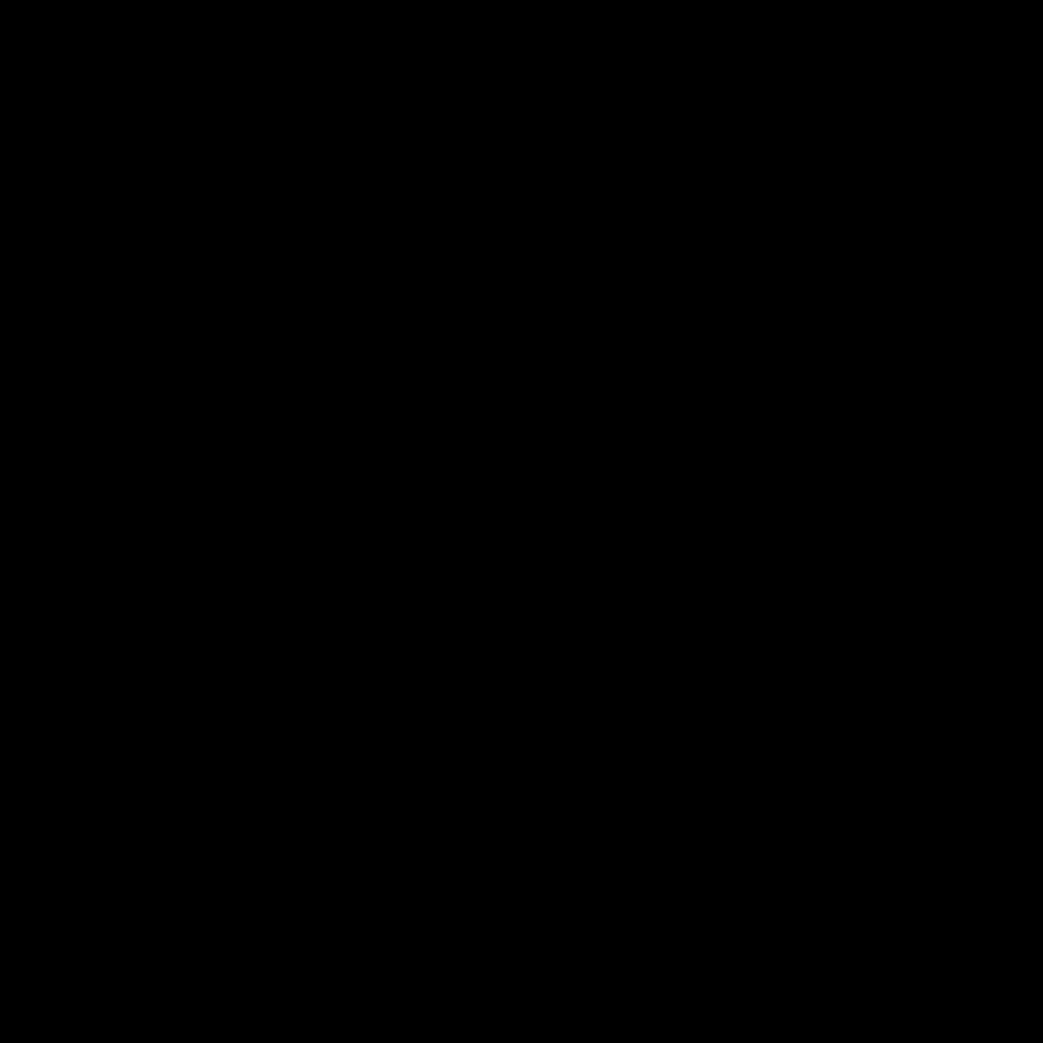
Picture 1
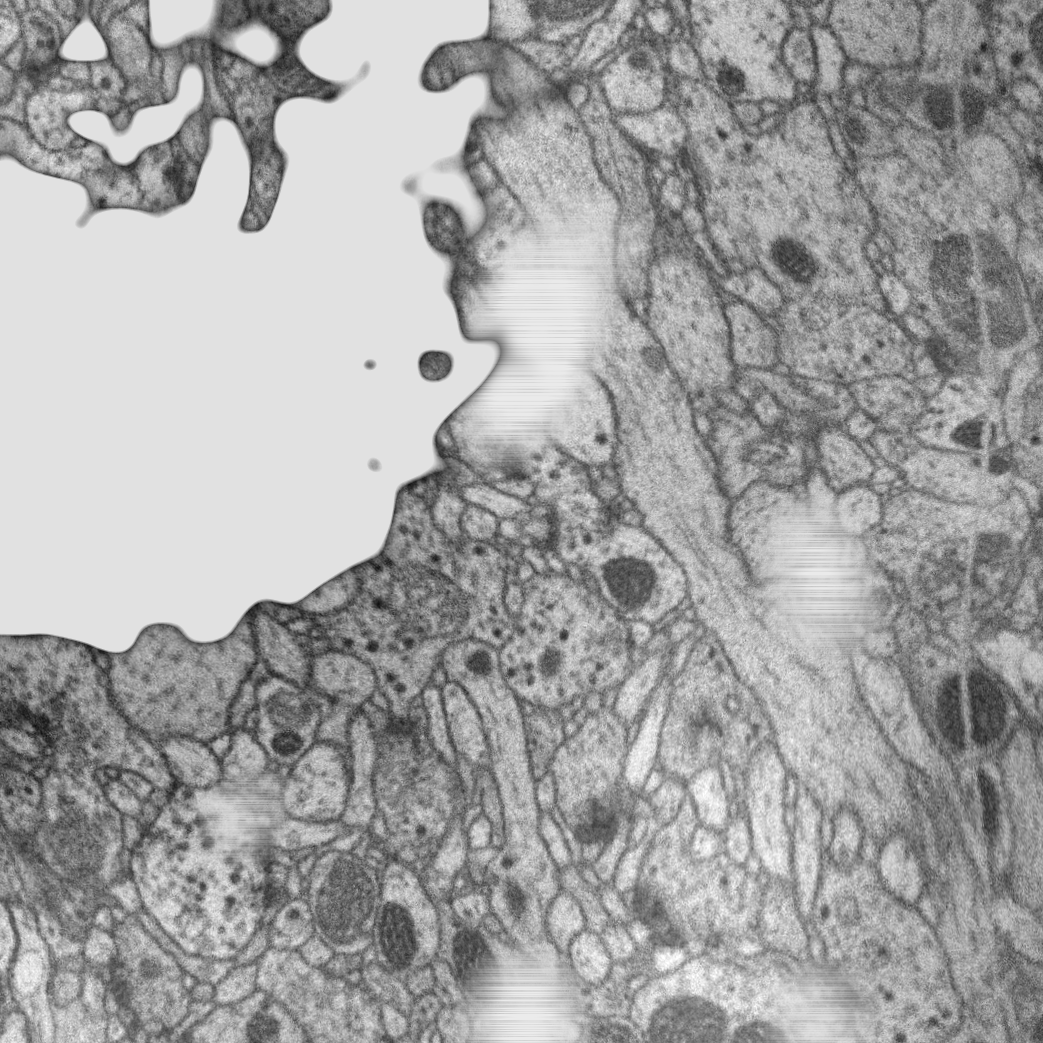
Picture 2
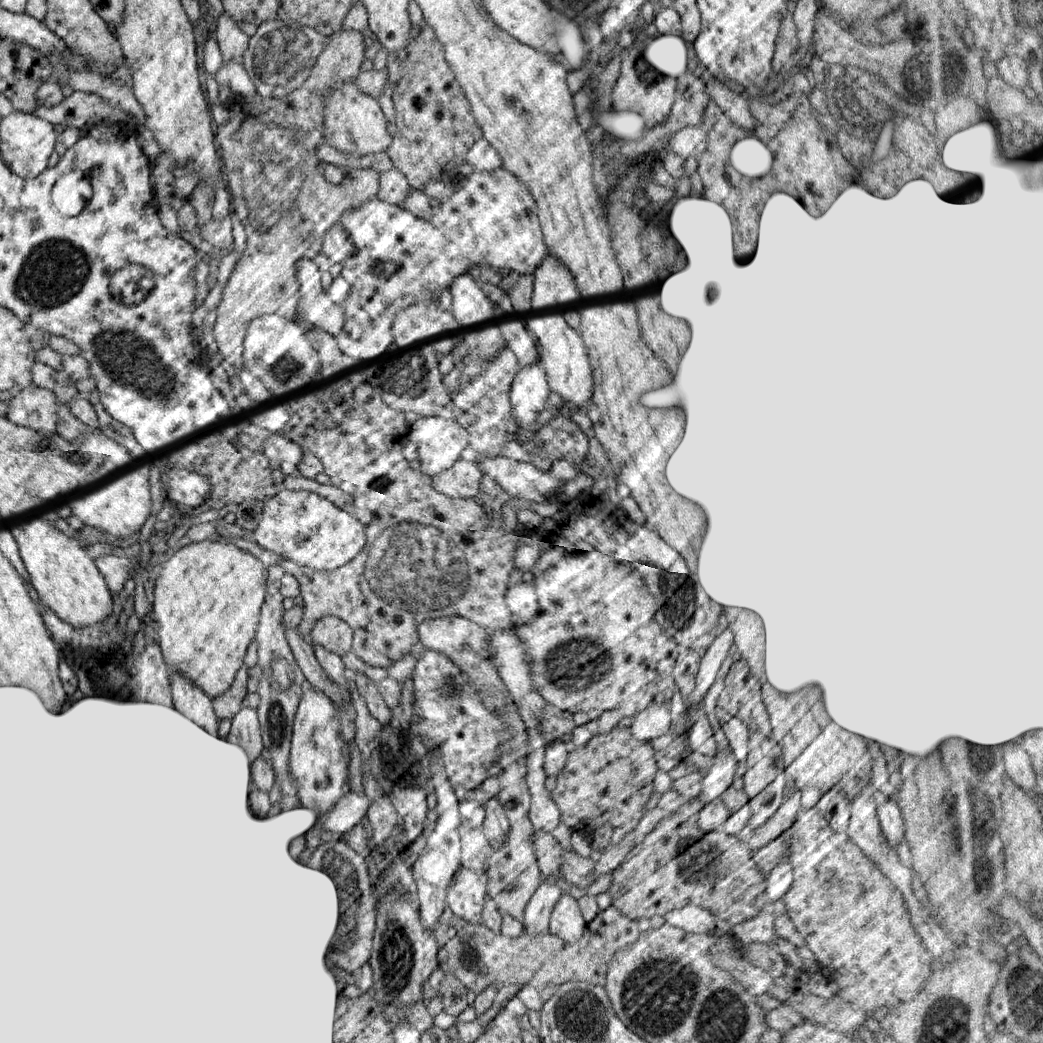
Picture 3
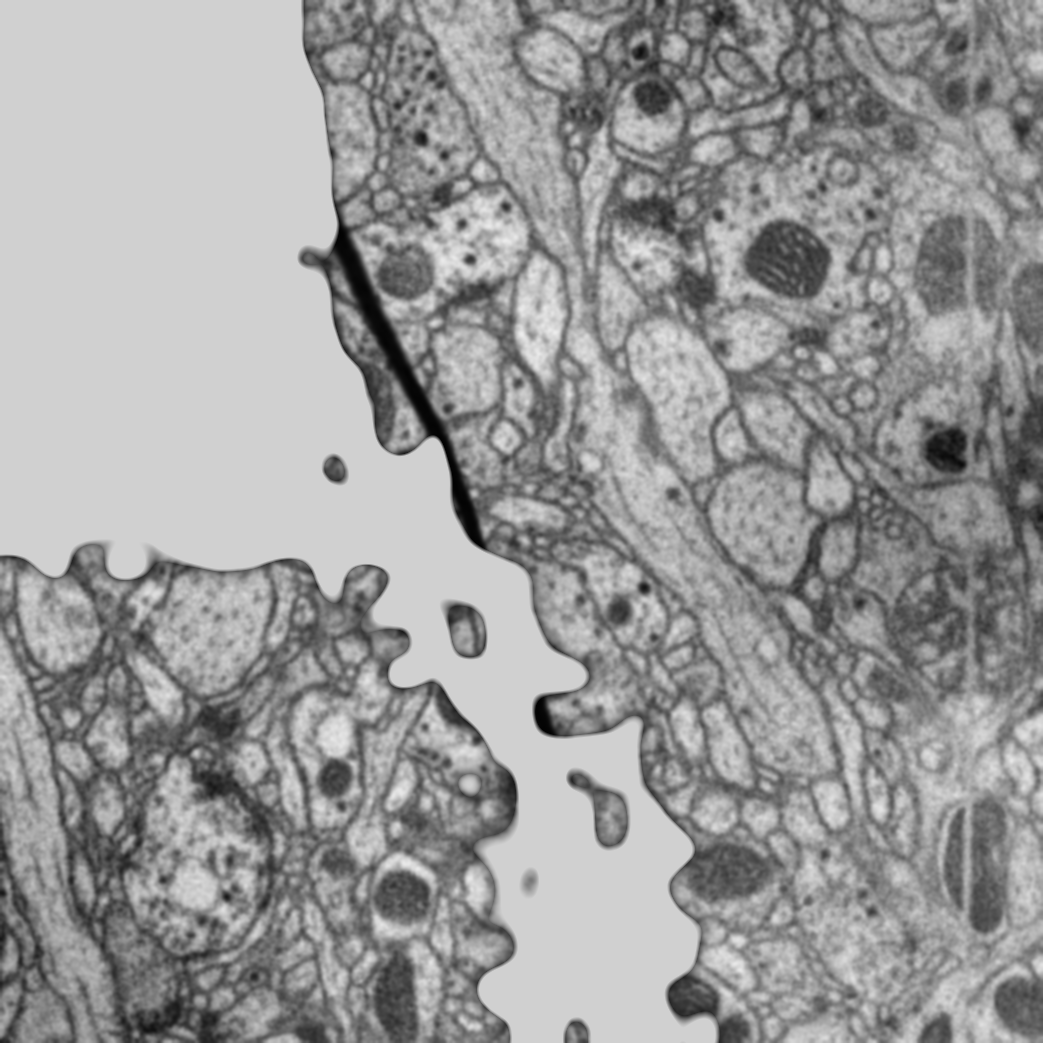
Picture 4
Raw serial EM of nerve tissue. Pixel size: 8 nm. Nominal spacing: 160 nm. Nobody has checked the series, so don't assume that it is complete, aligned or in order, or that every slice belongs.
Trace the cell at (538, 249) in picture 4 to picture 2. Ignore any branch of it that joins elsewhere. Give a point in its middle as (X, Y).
(581, 423)

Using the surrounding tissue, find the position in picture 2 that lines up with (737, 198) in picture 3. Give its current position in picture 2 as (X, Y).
(738, 197)

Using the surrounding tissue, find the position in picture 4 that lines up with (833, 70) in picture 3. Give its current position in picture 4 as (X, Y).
(856, 91)

